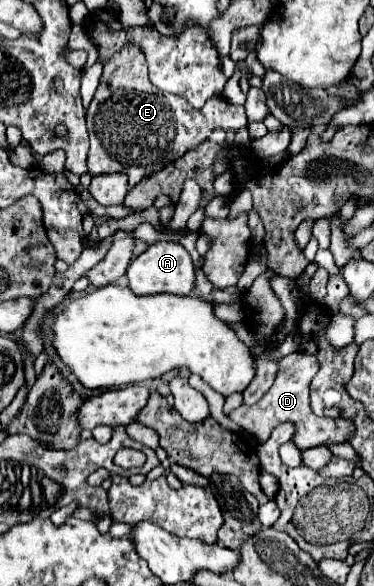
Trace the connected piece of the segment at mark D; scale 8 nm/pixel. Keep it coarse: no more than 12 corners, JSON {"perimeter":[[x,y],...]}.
{"perimeter":[[317,356],[281,358],[267,394],[229,418],[261,444],[281,422],[303,450],[349,442],[349,420],[309,408]]}

